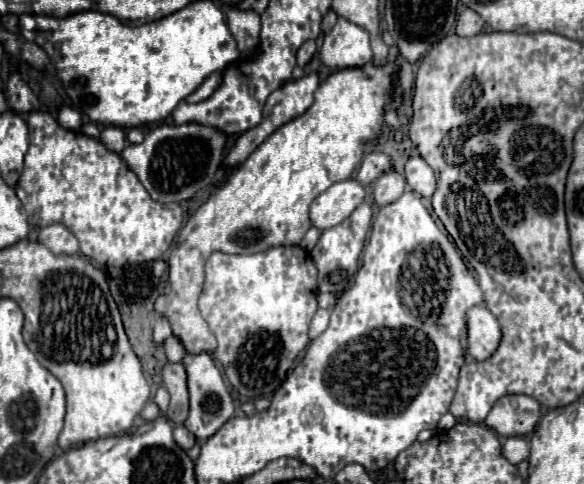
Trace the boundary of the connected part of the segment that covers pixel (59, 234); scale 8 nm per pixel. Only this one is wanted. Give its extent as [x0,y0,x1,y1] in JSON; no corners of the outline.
[38,224,78,254]

